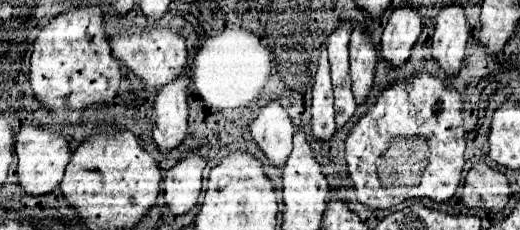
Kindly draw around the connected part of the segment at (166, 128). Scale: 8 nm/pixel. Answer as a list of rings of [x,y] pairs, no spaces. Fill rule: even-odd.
[[[184,68],[184,72],[176,80],[168,82],[164,88],[158,88],[158,94],[156,94],[156,100],[154,100],[154,114],[152,114],[152,138],[162,152],[172,150],[186,136],[188,84],[190,84],[190,76],[188,76],[188,68]]]

